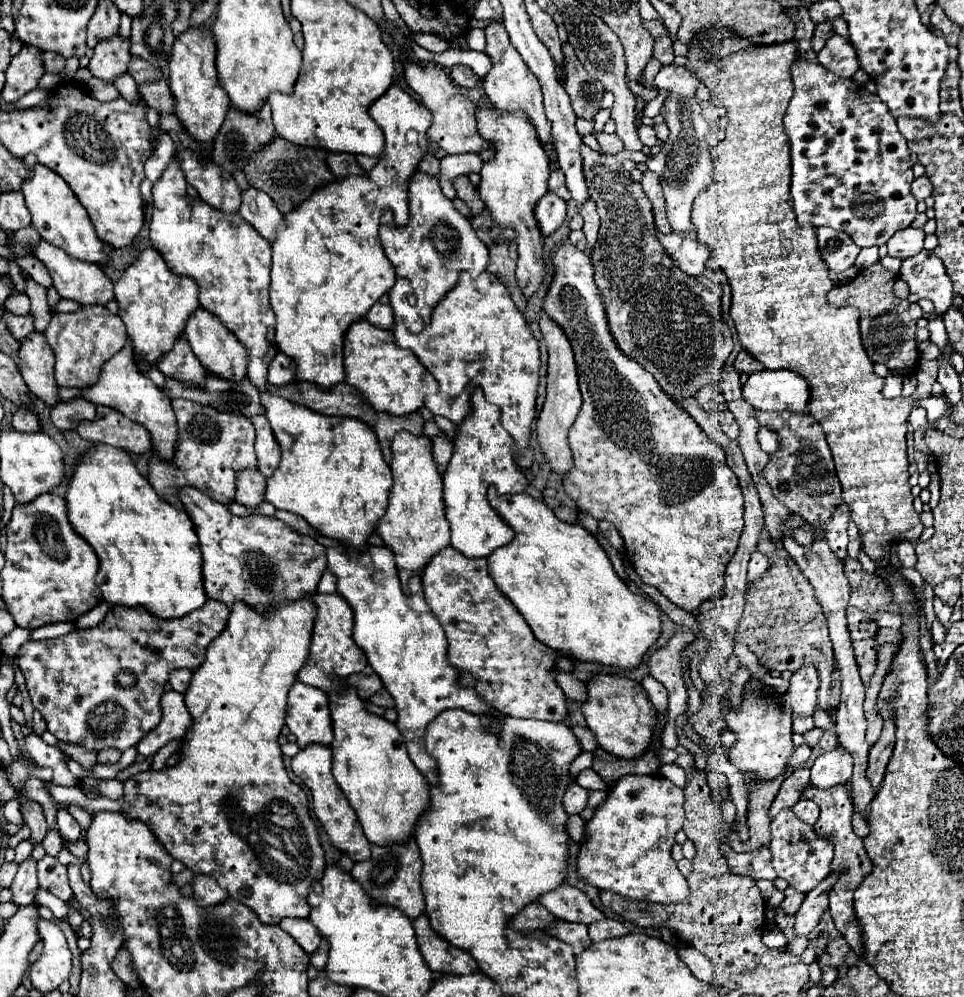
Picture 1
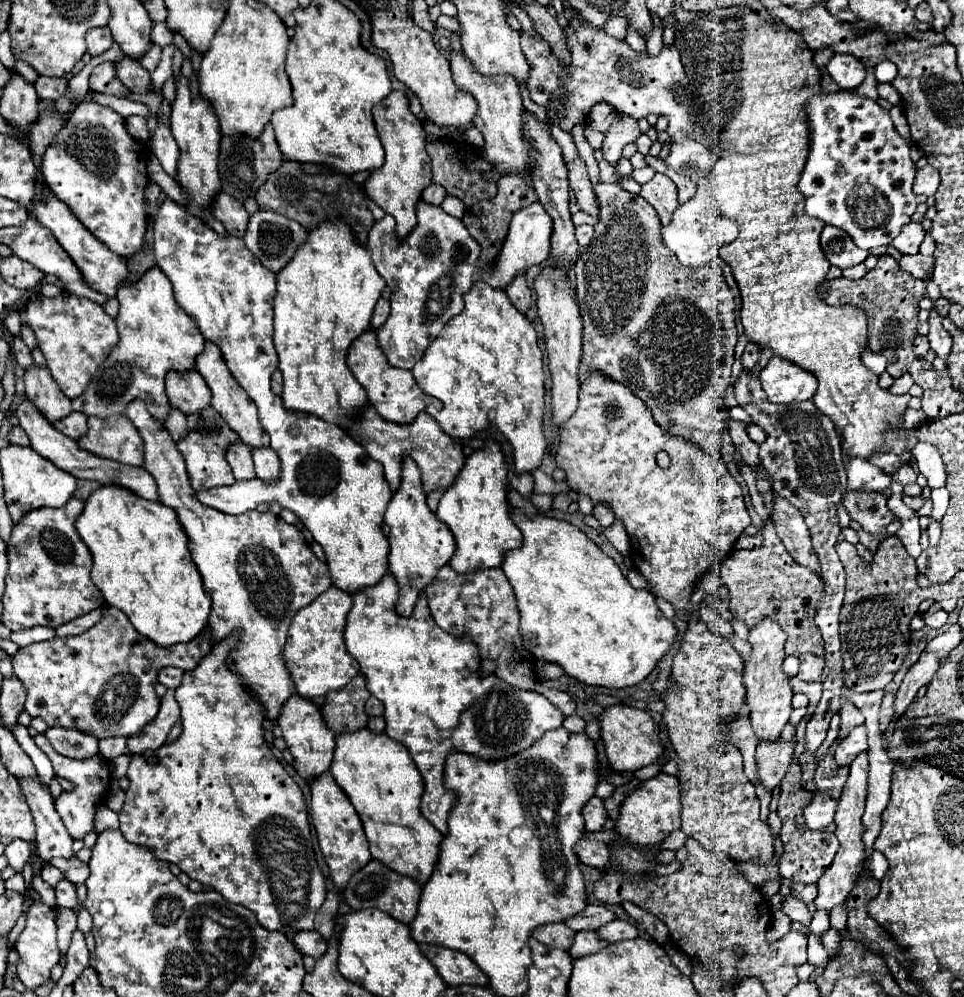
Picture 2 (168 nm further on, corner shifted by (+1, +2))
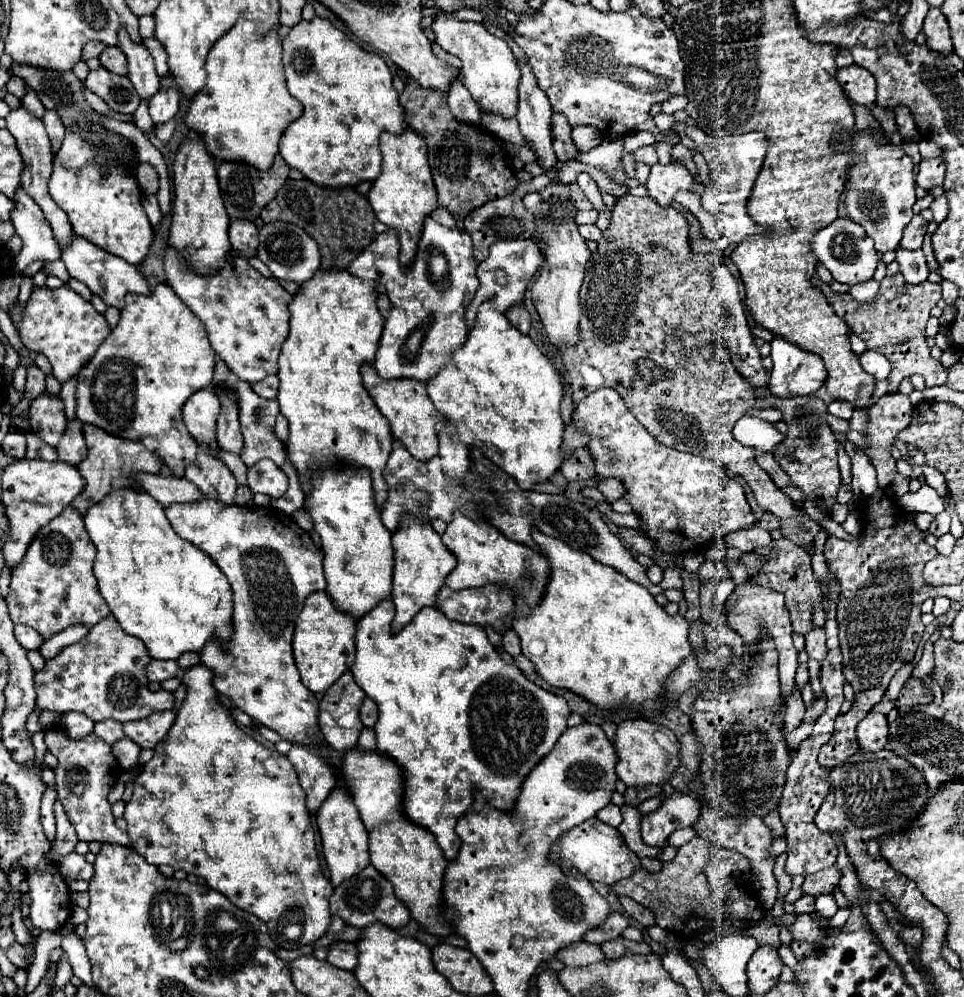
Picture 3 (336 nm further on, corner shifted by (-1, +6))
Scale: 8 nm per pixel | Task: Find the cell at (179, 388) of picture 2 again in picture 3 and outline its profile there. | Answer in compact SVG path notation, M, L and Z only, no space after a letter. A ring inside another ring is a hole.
M211 387L193 393L183 405L183 421L191 437L201 445L215 445L215 421L221 413L217 395Z

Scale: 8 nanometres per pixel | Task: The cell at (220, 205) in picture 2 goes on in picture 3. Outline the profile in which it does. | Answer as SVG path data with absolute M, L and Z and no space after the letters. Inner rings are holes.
M231 219L229 241L235 249L245 251L247 255L255 255L255 249L259 245L255 223L247 221L247 219Z

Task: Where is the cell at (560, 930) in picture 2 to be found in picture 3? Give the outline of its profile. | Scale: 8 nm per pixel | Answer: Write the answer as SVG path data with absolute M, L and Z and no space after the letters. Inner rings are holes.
M581 941L581 943L573 943L573 945L557 951L555 959L565 963L567 967L579 967L579 965L589 965L589 963L595 963L595 961L601 961L607 957L601 953L599 945L591 945L591 943Z

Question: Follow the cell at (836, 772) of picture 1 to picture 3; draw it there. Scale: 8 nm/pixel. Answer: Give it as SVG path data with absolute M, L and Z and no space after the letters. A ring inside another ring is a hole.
M869 713L857 725L857 745L861 751L879 751L887 745L889 725L883 713Z

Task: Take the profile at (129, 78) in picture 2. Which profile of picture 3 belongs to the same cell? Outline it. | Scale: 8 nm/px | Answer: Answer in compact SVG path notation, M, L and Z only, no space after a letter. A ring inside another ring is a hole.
M107 47L101 55L99 61L105 69L117 73L117 75L127 75L127 63L125 63L125 53L119 47Z

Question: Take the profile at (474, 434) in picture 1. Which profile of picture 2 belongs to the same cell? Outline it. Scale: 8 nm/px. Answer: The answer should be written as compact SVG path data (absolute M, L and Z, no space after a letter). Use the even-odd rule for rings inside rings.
M493 439L487 441L485 449L467 457L457 481L441 497L437 517L449 527L457 541L457 551L449 561L455 573L473 573L479 569L501 567L505 553L523 545L523 535L509 515L507 463Z

